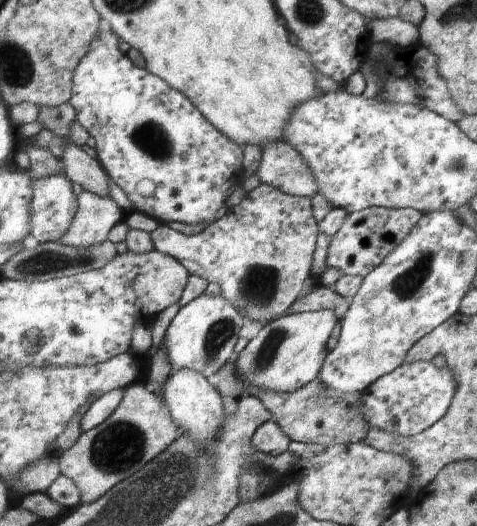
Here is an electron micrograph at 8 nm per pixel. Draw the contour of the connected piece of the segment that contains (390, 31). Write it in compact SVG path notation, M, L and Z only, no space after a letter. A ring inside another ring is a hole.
M378 17L367 21L370 42L388 41L395 46L409 46L419 39L419 29L413 23L403 21L400 17Z

